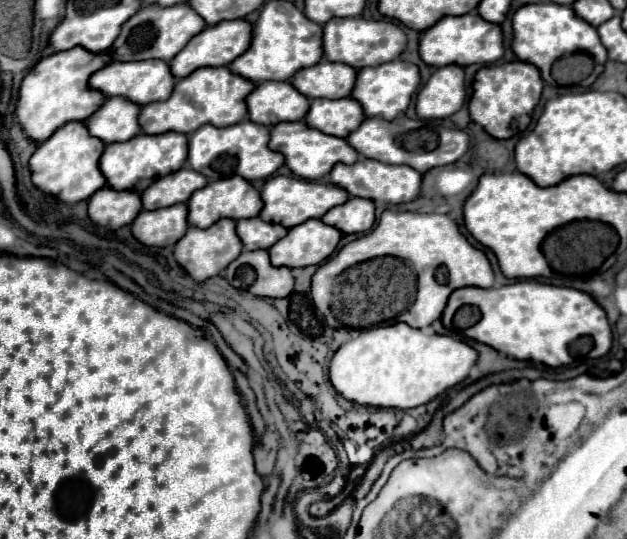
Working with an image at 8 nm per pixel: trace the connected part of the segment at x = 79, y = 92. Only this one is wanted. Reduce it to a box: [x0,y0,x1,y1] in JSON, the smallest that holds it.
[16,47,112,141]

